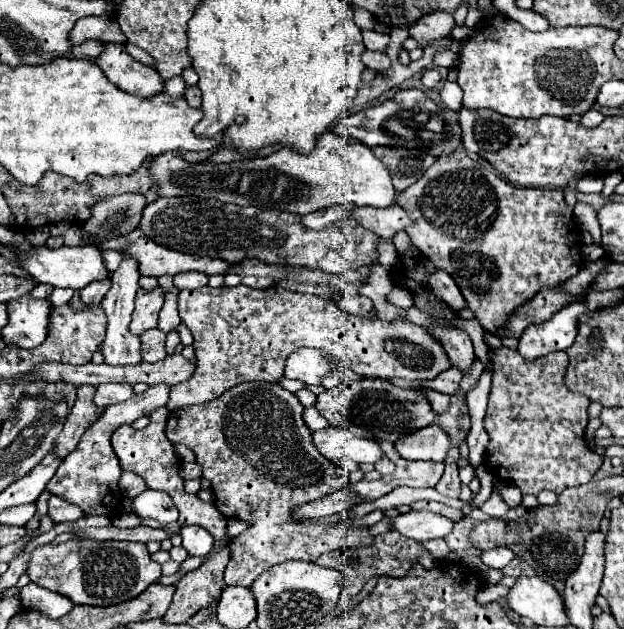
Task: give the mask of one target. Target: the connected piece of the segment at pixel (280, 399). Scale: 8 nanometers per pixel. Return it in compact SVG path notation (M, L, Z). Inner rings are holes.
M251 381L231 387L213 401L173 411L167 419L167 427L165 427L167 439L173 445L177 443L185 445L195 453L197 463L203 467L203 477L211 481L211 491L221 515L249 523L249 529L245 529L241 535L229 541L231 561L225 569L225 585L251 587L251 583L263 571L271 569L277 563L289 559L315 561L319 555L327 551L335 551L343 547L363 547L363 545L367 547L367 543L371 543L371 537L357 537L357 527L339 527L339 531L281 529L281 519L287 521L295 507L301 507L305 503L311 503L313 499L321 499L329 493L335 493L343 489L347 483L347 471L341 465L331 463L329 459L323 459L323 455L319 455L319 451L311 443L311 431L301 415L303 415L303 405L291 391L285 391L279 383Z

